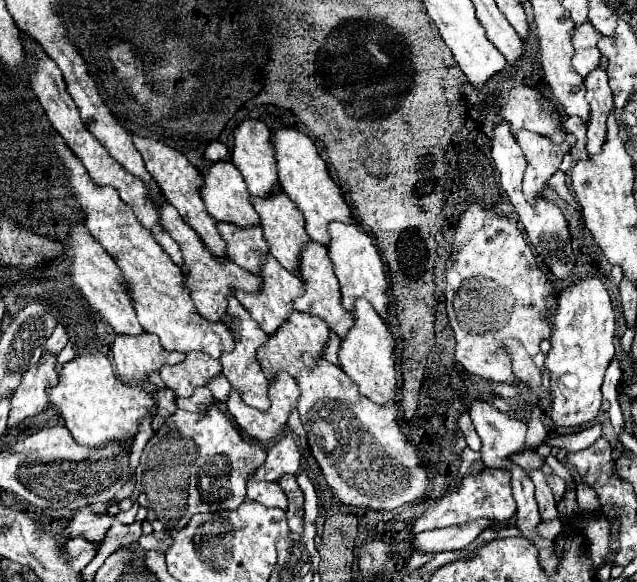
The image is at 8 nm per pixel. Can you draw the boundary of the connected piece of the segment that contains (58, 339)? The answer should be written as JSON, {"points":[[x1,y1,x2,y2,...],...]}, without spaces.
{"points":[[57,325,57,327,55,327,55,331,53,331,53,335,49,337,49,341,47,341,45,349,47,349,47,351,51,351,51,353,57,353,57,351,61,351,61,349,65,347,65,343,67,343,67,341,69,341,67,325]]}

